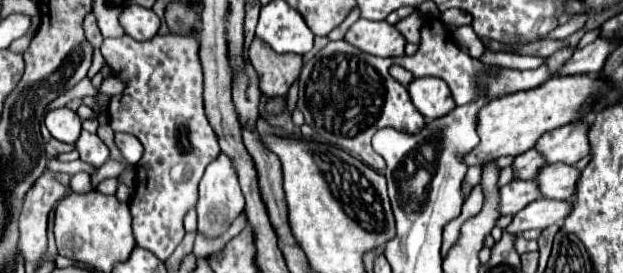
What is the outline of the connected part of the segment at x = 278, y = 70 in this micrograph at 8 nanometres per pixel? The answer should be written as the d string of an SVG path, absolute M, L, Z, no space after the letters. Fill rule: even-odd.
M254 39L248 49L248 59L260 77L260 91L268 97L284 97L300 75L302 57L296 53L278 55L260 39Z

